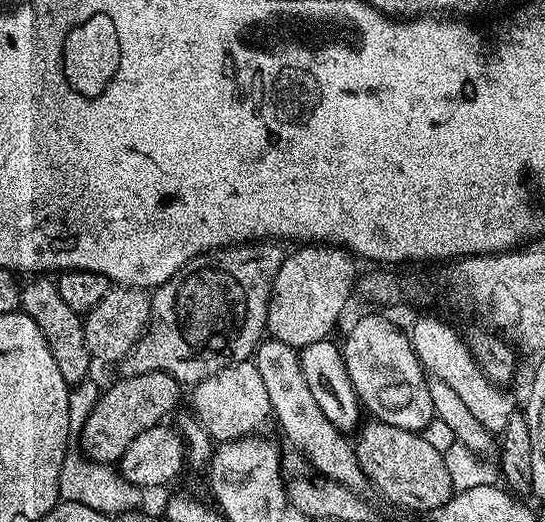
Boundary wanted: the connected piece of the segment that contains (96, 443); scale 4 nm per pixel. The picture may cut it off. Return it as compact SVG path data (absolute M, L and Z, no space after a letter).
M150 371L133 377L121 376L112 386L105 388L78 434L79 452L91 461L112 465L150 427L161 424L164 417L180 401L182 386L179 381L162 371Z

